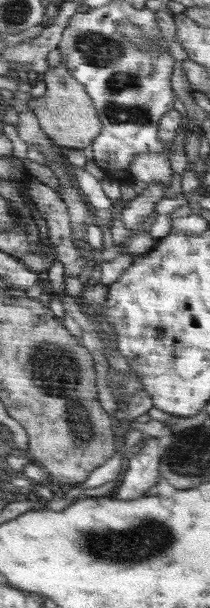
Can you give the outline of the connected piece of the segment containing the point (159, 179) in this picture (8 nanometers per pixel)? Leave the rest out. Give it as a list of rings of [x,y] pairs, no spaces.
[[[158,153],[134,155],[133,163],[130,163],[130,173],[138,181],[144,181],[147,184],[162,183],[164,187],[170,187],[172,170],[166,155],[158,155]]]

